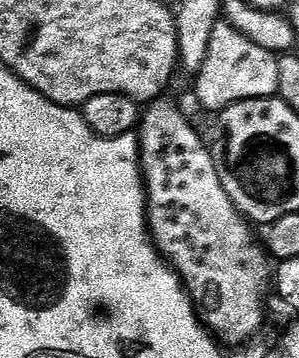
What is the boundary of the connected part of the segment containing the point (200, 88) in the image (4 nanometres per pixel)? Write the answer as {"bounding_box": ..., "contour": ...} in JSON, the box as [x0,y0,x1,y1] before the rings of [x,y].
{"bounding_box":[194,20,279,111],"contour":[[[223,20],[213,28],[205,64],[202,64],[199,73],[194,75],[195,94],[205,109],[216,109],[215,111],[224,104],[244,102],[247,98],[273,98],[279,93],[278,67],[279,58],[274,53],[258,47],[253,40],[247,39]]]}

